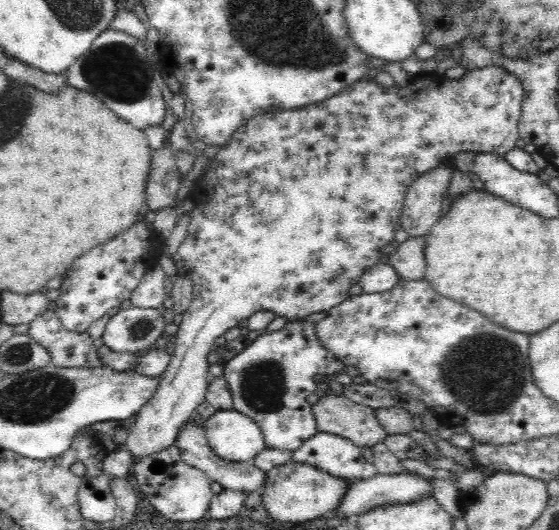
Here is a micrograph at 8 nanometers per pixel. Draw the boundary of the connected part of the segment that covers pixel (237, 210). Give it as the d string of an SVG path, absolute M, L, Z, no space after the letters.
M496 66L467 71L467 74L458 80L438 77L434 74L415 76L405 86L395 83L390 87L384 87L374 79L366 78L365 75L323 102L298 110L258 114L238 127L238 130L231 135L231 139L219 148L215 156L210 158L208 167L203 171L204 176L200 176L206 204L196 204L196 208L189 208L190 224L187 226L186 240L178 249L177 254L186 268L184 276L190 277L192 281L193 301L190 308L182 313L183 319L176 328L174 353L166 370L161 374L157 392L138 410L130 422L132 432L128 434L124 448L131 452L133 463L138 463L142 458L148 458L148 456L154 456L154 454L160 454L160 452L172 448L182 424L188 418L195 416L196 408L205 402L205 394L210 381L209 363L206 357L208 352L215 348L213 344L218 336L222 336L227 330L230 330L230 327L236 327L241 320L246 320L252 314L260 311L274 312L277 316L287 318L289 322L300 321L304 316L314 314L314 312L326 312L347 299L348 290L352 284L359 282L365 270L380 263L384 247L393 242L394 234L401 229L401 216L408 187L419 176L440 166L440 160L448 155L462 151L503 155L512 150L515 147L514 142L519 137L518 119L521 116L522 100L520 81L506 69Z

